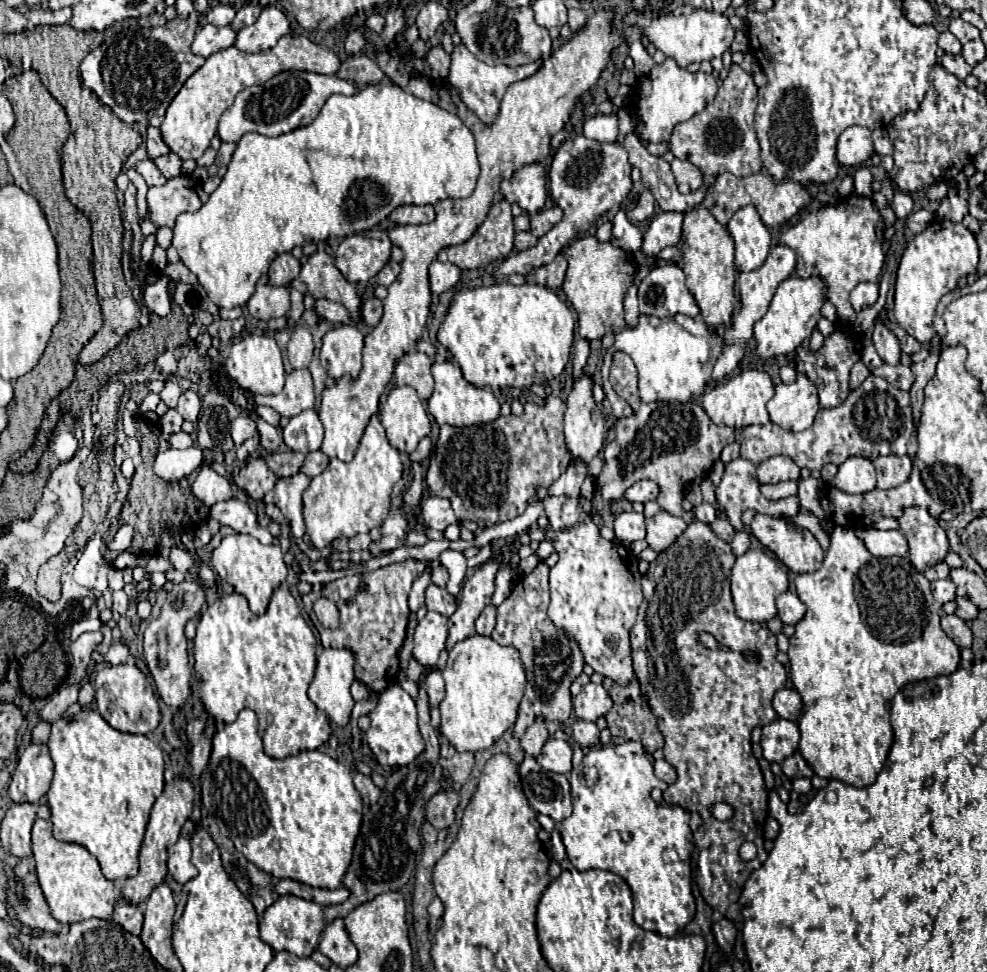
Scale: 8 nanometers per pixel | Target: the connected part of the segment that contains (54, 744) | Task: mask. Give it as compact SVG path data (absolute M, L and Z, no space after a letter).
M82 708L72 718L60 718L54 722L48 748L54 760L54 780L46 794L54 838L84 846L92 856L98 858L100 868L108 880L136 876L138 850L144 838L150 810L164 790L162 748L142 734L124 734L114 730L92 708Z

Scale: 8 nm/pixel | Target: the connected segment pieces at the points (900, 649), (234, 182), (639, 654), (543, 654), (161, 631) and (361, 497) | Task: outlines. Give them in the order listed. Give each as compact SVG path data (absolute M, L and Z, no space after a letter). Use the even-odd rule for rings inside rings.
M836 526L834 532L830 534L830 548L826 550L822 568L816 572L808 572L808 574L798 574L796 580L796 592L800 596L800 600L806 604L806 614L804 618L796 624L796 634L790 638L790 648L788 648L788 658L790 658L790 678L794 688L798 690L798 694L802 696L804 708L802 714L798 718L798 728L802 734L800 740L800 754L804 756L804 760L812 766L812 770L822 776L822 778L834 778L834 780L842 780L846 784L852 784L856 788L864 788L870 786L876 776L880 774L888 750L892 746L892 726L890 726L890 702L892 696L904 688L904 684L910 682L918 682L924 678L932 678L932 676L942 676L942 674L952 674L958 664L960 664L960 648L946 636L946 632L940 626L940 604L934 600L932 590L930 590L930 580L912 566L912 562L908 558L892 558L892 560L872 560L872 554L868 552L868 548L864 546L864 542L854 534L852 528L844 528L844 526Z
M370 84L354 96L332 94L312 124L296 128L288 134L282 134L276 138L268 138L268 136L262 136L256 132L244 134L236 146L236 152L232 154L232 162L228 164L226 176L222 178L220 186L210 194L208 202L198 212L192 212L192 214L184 212L178 216L176 226L174 226L172 246L178 250L182 264L198 276L198 282L202 284L202 288L208 292L210 300L218 308L236 308L236 306L244 306L250 300L254 286L256 286L258 278L262 276L264 268L270 268L272 260L280 252L290 252L294 246L302 246L306 242L320 242L320 240L326 240L332 236L338 238L338 236L348 236L348 234L370 230L372 226L382 222L394 208L398 208L402 204L420 206L420 204L436 204L438 200L446 200L446 198L468 198L474 192L478 174L480 174L480 166L478 166L476 150L474 150L474 134L468 130L468 126L456 114L452 114L432 102L416 98L416 96L404 92L396 84Z
M698 520L692 522L692 524L684 530L684 534L678 536L676 542L674 542L668 550L660 552L658 558L656 558L654 562L650 562L648 572L642 576L644 602L640 604L640 610L638 610L638 622L634 624L634 628L632 628L632 632L630 632L630 642L632 642L632 660L634 660L636 678L638 678L638 682L640 682L640 688L642 688L642 694L644 694L646 702L648 702L650 708L652 708L652 714L658 718L658 728L660 728L660 732L664 734L664 740L666 740L666 744L664 744L664 760L666 760L670 766L674 766L674 770L676 770L676 774L678 774L676 782L670 784L670 786L664 790L664 802L666 802L666 804L676 804L676 806L680 806L680 808L684 808L684 810L688 810L688 812L698 812L698 814L702 816L702 820L704 820L704 824L702 824L702 828L700 828L702 838L694 840L694 844L696 844L696 848L698 848L698 852L700 852L700 858L698 858L698 872L700 872L700 876L702 876L702 888L700 888L700 892L702 892L704 900L706 900L714 910L718 910L724 918L728 918L728 920L732 920L732 922L742 922L740 894L742 894L742 890L744 890L744 884L746 884L748 876L750 876L756 868L760 868L760 866L764 864L764 860L768 858L768 854L766 854L766 850L764 850L764 836L762 836L764 820L768 818L768 794L766 794L766 788L764 788L764 778L762 778L762 770L760 770L760 766L758 766L758 760L752 756L750 732L752 732L754 726L764 726L764 724L770 724L772 720L778 718L776 710L772 708L772 696L774 696L776 690L780 690L780 688L786 686L786 678L788 678L788 676L786 676L786 668L780 666L780 662L776 660L776 654L778 654L776 636L774 636L766 626L762 626L762 624L758 624L758 622L748 622L748 620L742 620L742 618L736 616L734 602L732 602L732 594L730 594L730 568L732 568L734 560L736 560L736 556L734 556L734 552L732 552L732 548L730 548L728 542L720 540L706 524L702 524L702 522L698 522ZM700 632L712 634L712 636L722 644L722 648L714 648L714 650L712 650L712 648L702 646L702 642L700 642L700 638L698 638ZM742 650L754 650L754 652L758 652L758 660L746 660L746 658L742 656ZM718 802L730 804L730 806L734 808L734 816L728 818L728 820L724 820L724 822L722 822L722 820L716 820L716 818L710 814L710 808L712 808L714 804L718 804ZM746 840L750 840L750 842L754 842L754 844L758 846L758 856L756 856L754 860L750 860L750 862L744 862L744 860L738 856L738 850L740 850L740 846L742 846Z
M540 562L528 576L514 584L510 596L496 608L496 628L492 632L492 640L502 646L514 646L520 652L520 660L526 670L526 690L520 702L518 720L514 724L516 738L522 738L534 716L544 716L546 720L556 722L566 722L570 718L572 700L568 688L584 668L584 658L576 640L566 636L564 630L556 628L546 614L550 604L548 572L550 568Z
M182 580L172 586L160 616L152 618L144 632L144 658L148 670L152 674L160 698L174 708L182 708L186 704L186 698L190 696L190 680L192 680L192 666L188 660L188 642L184 636L184 626L192 616L200 612L204 602L206 602L204 586L198 580Z
M376 416L370 418L366 432L360 440L360 446L356 450L356 456L352 462L342 462L337 458L331 459L328 468L316 478L312 478L308 490L304 492L304 522L306 522L306 534L310 536L310 542L314 548L322 550L326 548L332 540L338 538L354 538L358 532L370 532L374 526L380 526L390 510L390 494L394 484L402 476L402 462L398 450L386 440L384 426Z

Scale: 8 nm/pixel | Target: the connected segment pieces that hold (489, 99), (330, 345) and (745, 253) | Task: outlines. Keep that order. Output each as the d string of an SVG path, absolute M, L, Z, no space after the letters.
M464 44L456 46L454 52L452 52L452 66L450 66L450 76L448 76L448 82L458 90L460 94L460 100L478 116L480 122L484 122L486 126L494 124L494 120L498 118L498 112L500 112L500 102L502 102L502 96L506 92L506 88L518 80L524 80L532 74L536 74L542 66L542 60L536 60L532 64L524 64L520 68L508 68L504 64L498 64L498 66L488 66L486 62L478 60L472 52L468 52L468 48L464 48Z
M340 324L326 332L322 338L320 362L328 370L330 378L350 374L356 378L362 370L362 346L364 334L354 324Z
M756 206L740 208L728 222L728 232L736 242L736 268L742 272L760 268L770 250L770 232Z

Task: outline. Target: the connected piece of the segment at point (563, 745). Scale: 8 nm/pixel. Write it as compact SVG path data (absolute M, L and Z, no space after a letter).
M550 738L542 752L536 756L536 762L546 770L546 772L556 772L556 774L568 774L572 770L572 748L566 740L556 740Z

